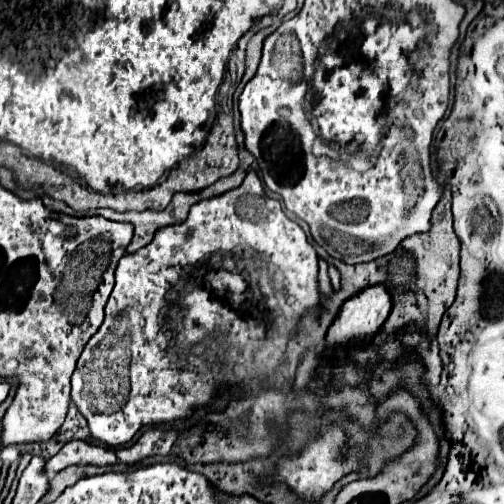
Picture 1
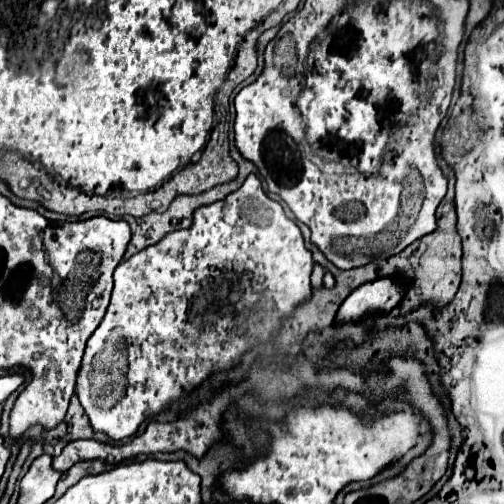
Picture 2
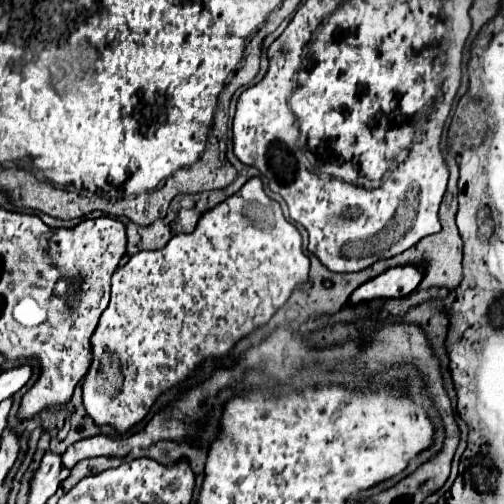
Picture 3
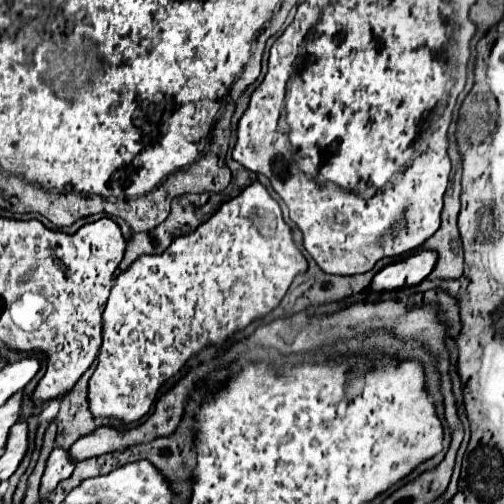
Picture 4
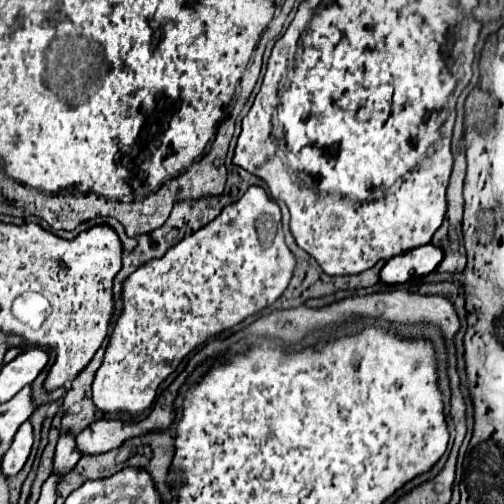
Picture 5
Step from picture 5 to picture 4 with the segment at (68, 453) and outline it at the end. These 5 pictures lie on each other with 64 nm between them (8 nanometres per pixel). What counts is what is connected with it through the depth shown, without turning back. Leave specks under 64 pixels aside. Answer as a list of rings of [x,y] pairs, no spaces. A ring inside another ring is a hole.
[[[54,448],[46,460],[46,468],[40,480],[40,500],[46,498],[58,486],[58,482],[70,478],[72,470],[74,470],[74,462],[70,462],[68,452],[62,448]]]

